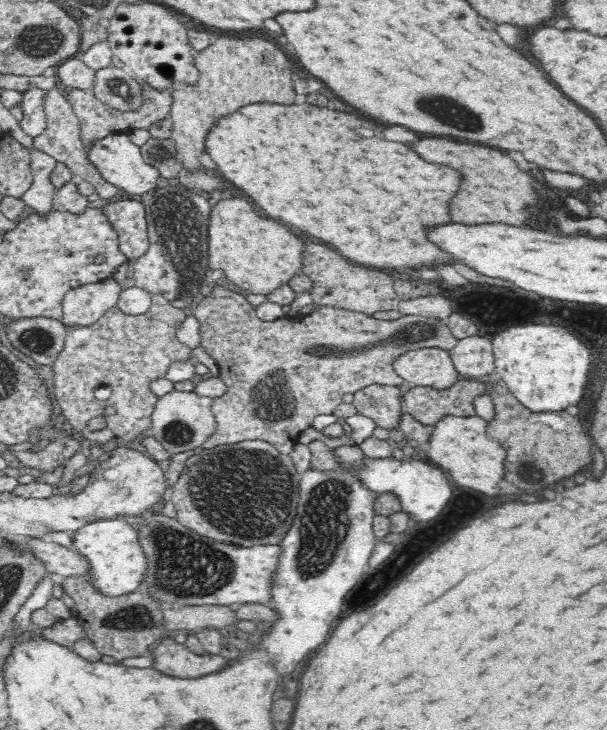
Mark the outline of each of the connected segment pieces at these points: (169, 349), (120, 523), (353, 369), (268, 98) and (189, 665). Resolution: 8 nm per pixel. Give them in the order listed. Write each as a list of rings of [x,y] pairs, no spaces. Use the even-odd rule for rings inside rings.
[[[151,294],[150,308],[144,314],[132,316],[122,312],[117,306],[107,310],[100,320],[90,326],[67,326],[65,345],[58,358],[53,362],[53,393],[62,412],[70,426],[86,440],[107,446],[109,449],[116,446],[134,446],[144,437],[151,436],[151,414],[159,397],[150,391],[150,382],[164,378],[170,364],[182,364],[188,362],[192,356],[192,348],[182,344],[176,338],[176,330],[184,322],[186,314],[183,309],[172,306],[162,295]],[[98,388],[110,388],[110,397],[106,400],[96,398]],[[106,408],[116,408],[116,414],[108,415],[105,427],[97,431],[91,431],[87,425],[89,420],[103,416]]]
[[[115,517],[100,521],[92,521],[78,531],[71,532],[74,546],[90,563],[91,583],[108,596],[122,596],[140,589],[148,566],[148,553],[142,547],[142,537],[138,534],[138,526],[134,526],[136,518]]]
[[[228,284],[216,286],[210,294],[203,296],[202,300],[193,307],[192,314],[197,318],[200,324],[200,346],[211,355],[219,368],[219,377],[229,388],[229,391],[224,396],[214,399],[213,413],[217,420],[217,427],[213,436],[203,444],[202,447],[204,449],[236,444],[245,440],[261,440],[268,441],[282,454],[288,455],[292,450],[293,445],[297,443],[298,435],[313,425],[314,417],[320,414],[332,414],[334,409],[342,403],[342,396],[344,396],[344,394],[355,394],[370,385],[399,387],[400,384],[404,384],[404,379],[395,373],[393,362],[398,357],[404,355],[405,352],[423,348],[441,348],[442,350],[449,351],[451,348],[454,348],[457,343],[457,339],[452,335],[444,320],[426,318],[425,316],[418,316],[417,314],[401,315],[398,316],[398,319],[396,320],[380,320],[374,318],[372,315],[368,316],[361,312],[332,308],[329,306],[315,306],[315,309],[311,313],[304,316],[286,316],[284,319],[263,321],[258,318],[255,308],[256,306],[254,306],[254,312],[250,312],[250,302],[246,300],[244,294],[236,294],[236,289]]]
[[[223,34],[207,47],[194,58],[201,79],[193,85],[173,84],[175,90],[171,93],[169,112],[171,138],[177,148],[176,160],[190,173],[205,175],[206,169],[200,164],[198,156],[207,152],[206,138],[214,130],[216,122],[256,102],[294,104],[296,96],[292,82],[292,62],[272,42],[256,37],[235,38]]]
[[[164,637],[152,649],[153,668],[164,674],[183,679],[200,678],[226,668],[234,660],[221,655],[197,655],[190,651],[185,644],[177,643],[173,638]]]

